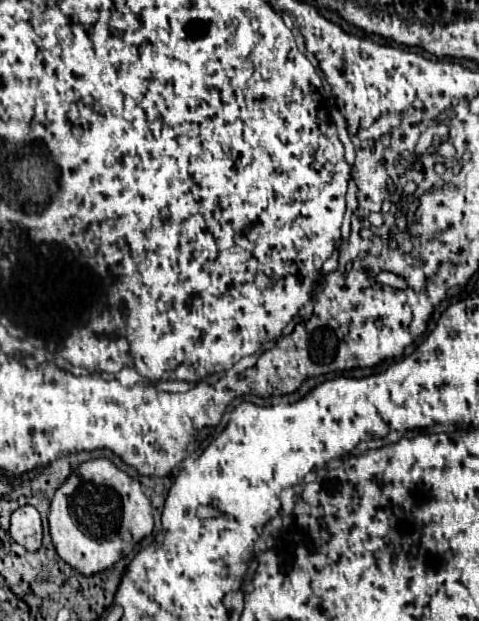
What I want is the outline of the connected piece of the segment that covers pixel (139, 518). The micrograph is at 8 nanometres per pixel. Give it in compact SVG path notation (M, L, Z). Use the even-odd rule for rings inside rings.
M93 459L83 463L77 471L73 471L67 481L55 491L51 499L49 509L49 527L51 527L51 539L59 553L59 557L69 563L79 573L101 573L105 569L111 569L117 561L121 561L123 553L131 549L131 545L139 543L143 537L151 535L153 531L153 515L151 515L151 501L141 489L139 481L133 481L125 471L117 469L109 459ZM121 529L129 529L133 535L133 543L125 543L119 537Z

